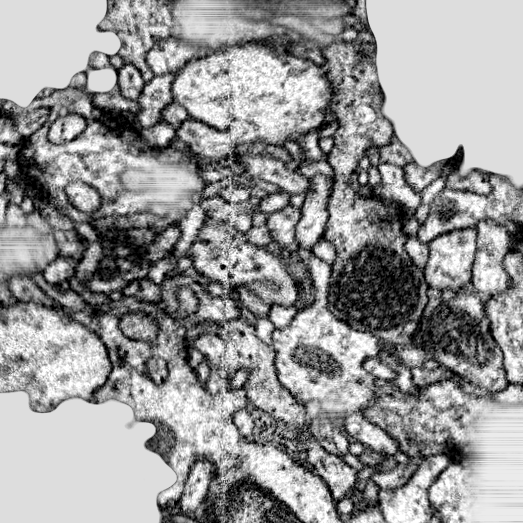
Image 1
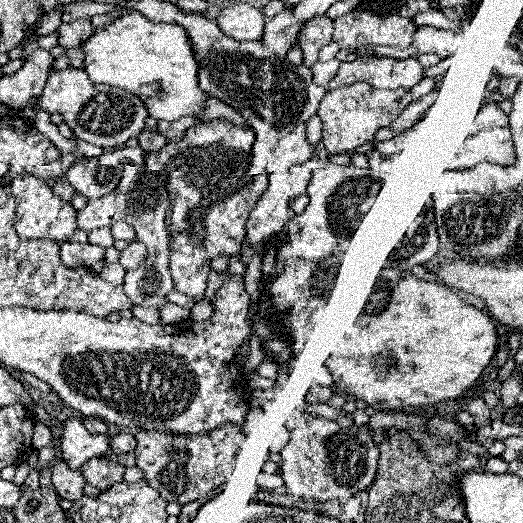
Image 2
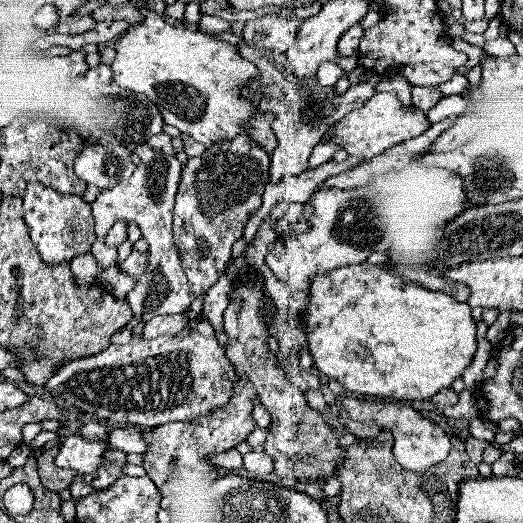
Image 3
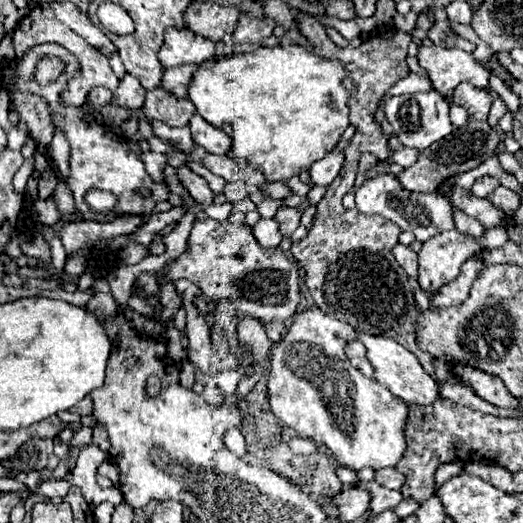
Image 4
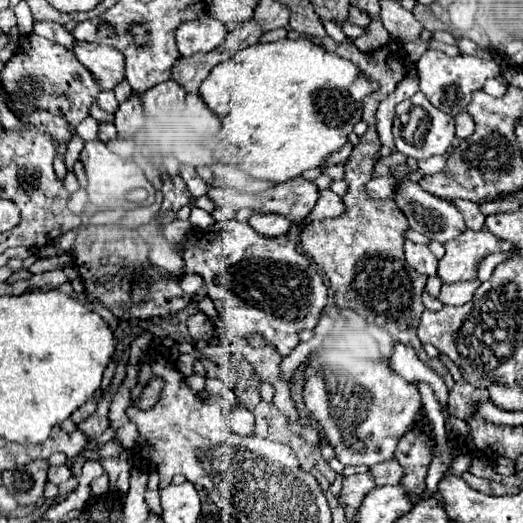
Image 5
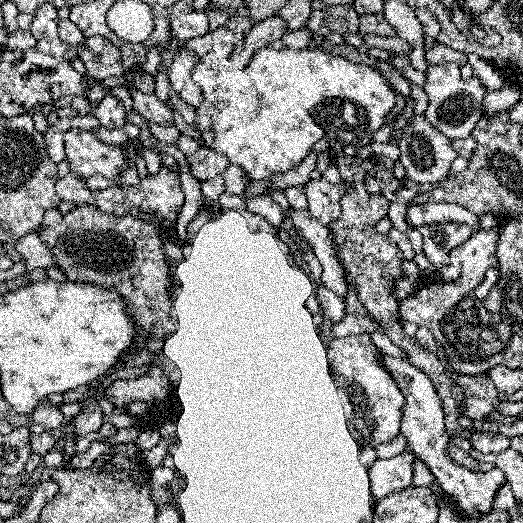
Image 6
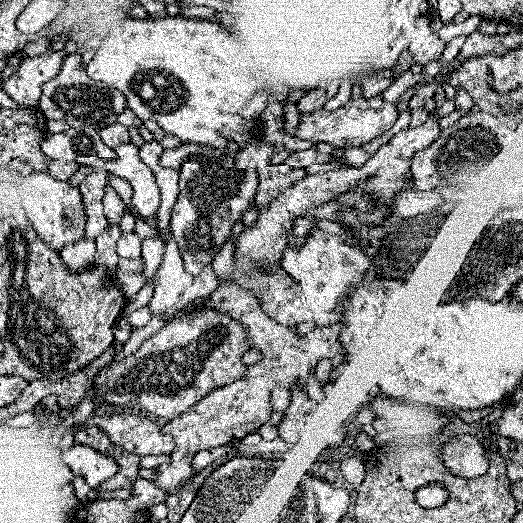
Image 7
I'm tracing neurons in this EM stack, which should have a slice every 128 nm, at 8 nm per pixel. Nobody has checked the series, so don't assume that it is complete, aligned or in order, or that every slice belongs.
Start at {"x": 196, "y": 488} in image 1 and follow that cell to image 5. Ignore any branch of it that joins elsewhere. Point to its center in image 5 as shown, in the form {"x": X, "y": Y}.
{"x": 180, "y": 506}

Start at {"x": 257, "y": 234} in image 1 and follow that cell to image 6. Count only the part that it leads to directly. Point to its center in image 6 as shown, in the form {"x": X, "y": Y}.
{"x": 272, "y": 212}

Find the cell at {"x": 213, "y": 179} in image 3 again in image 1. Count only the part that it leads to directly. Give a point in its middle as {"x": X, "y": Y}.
{"x": 372, "y": 365}

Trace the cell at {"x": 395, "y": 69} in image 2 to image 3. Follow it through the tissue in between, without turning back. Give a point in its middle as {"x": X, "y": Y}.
{"x": 425, "y": 96}

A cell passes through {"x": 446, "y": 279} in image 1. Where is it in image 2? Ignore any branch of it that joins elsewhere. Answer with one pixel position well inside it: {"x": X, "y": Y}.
{"x": 40, "y": 214}

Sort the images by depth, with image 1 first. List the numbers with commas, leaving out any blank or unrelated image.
1, 4, 5, 6, 7, 3, 2

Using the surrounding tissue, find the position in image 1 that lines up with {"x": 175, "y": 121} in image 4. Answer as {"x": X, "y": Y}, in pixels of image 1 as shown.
{"x": 168, "y": 118}

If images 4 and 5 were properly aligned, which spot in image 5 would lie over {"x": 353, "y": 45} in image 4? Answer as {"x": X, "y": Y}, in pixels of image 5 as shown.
{"x": 356, "y": 51}

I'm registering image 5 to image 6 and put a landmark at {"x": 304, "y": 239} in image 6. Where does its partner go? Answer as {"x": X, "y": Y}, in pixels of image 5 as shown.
{"x": 324, "y": 247}

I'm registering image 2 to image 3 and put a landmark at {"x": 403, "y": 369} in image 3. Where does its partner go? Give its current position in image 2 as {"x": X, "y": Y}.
{"x": 433, "y": 378}

